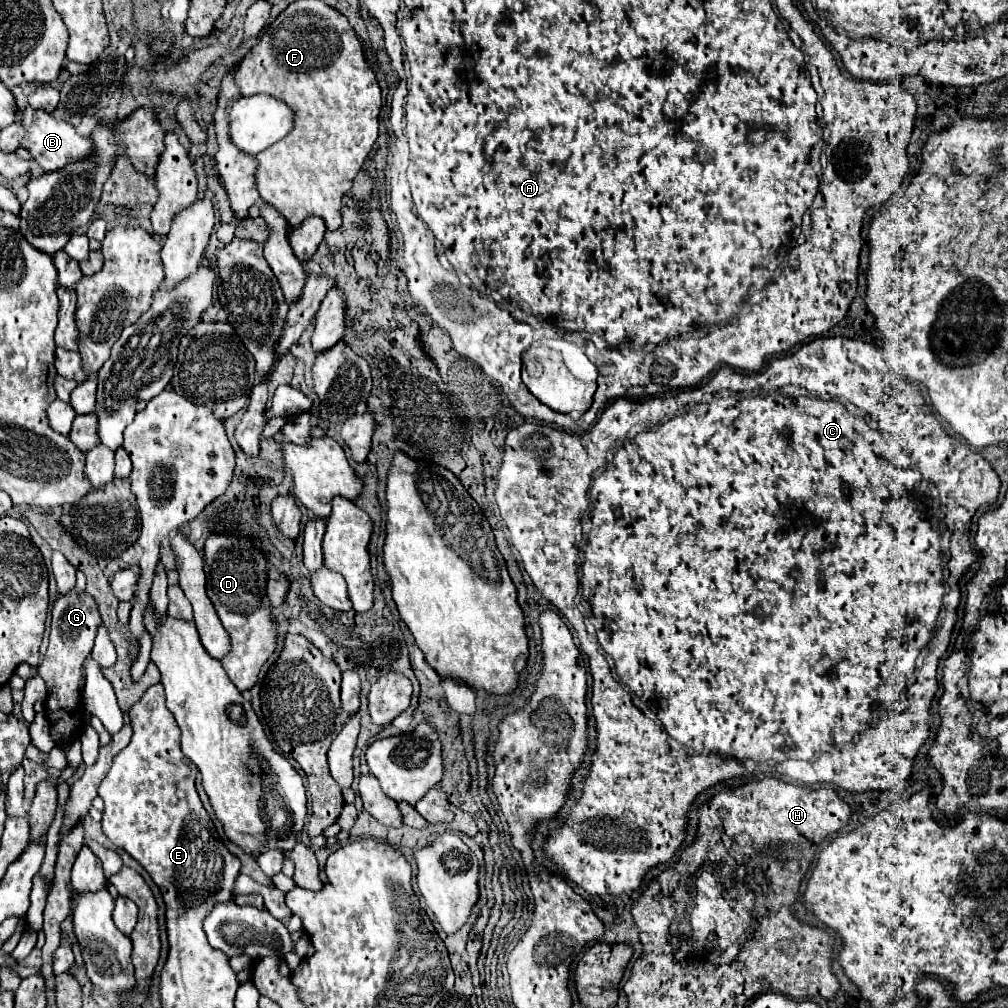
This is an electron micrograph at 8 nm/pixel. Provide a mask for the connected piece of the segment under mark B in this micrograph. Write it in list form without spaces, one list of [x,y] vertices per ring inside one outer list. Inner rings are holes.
[[[27,106],[27,110],[23,112],[23,120],[21,124],[27,130],[27,138],[23,140],[23,146],[33,154],[33,158],[39,162],[39,166],[45,172],[53,172],[53,170],[61,170],[69,164],[75,162],[83,162],[87,158],[91,158],[95,154],[95,144],[91,138],[83,138],[77,134],[77,130],[63,120],[55,120],[53,114],[43,112],[43,110],[33,110]]]

